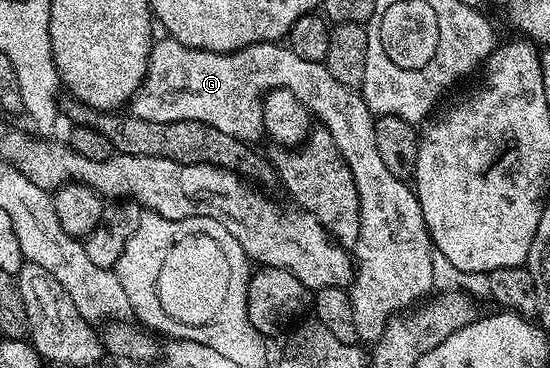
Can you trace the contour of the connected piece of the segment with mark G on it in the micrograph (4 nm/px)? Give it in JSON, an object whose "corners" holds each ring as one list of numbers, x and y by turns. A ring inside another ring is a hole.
{"corners":[[172,38,158,39,153,45,151,54,149,55,149,65,147,66,147,74,145,80,139,86,139,90,134,94,131,101,132,115,139,118,147,118,147,122,179,122,180,120,198,120,207,126,211,126,215,130,223,130,223,134,231,134,231,138,239,138,246,142,257,142,253,140,262,139,265,123,263,122,263,110,261,102,266,92,272,88,286,88,291,90,291,94,295,94,295,98,299,98,299,102,303,102,303,106,315,117,316,123,320,127,326,128,331,134,331,138,335,138,335,146,339,146,339,150,343,154,343,158,347,162,347,166,351,170,351,174,355,178,355,186,359,194,359,206,361,207,361,225,359,226,359,238,357,239,357,247,355,249,355,271,353,273,353,283,349,285,347,291,351,298,351,311,355,314,355,330,358,337,362,341,376,342,383,334,386,324,394,319,398,314,404,313,406,310,412,309,414,306,420,305,434,291,432,278,432,264,435,255,433,241,429,238,429,231,423,222,423,210,417,201,417,193,406,181,395,178,395,174,391,174,391,170,387,170,387,165,383,162,378,148,375,146,375,126,374,115,365,105,365,99,361,97,360,91,343,86,343,82,335,82,335,78,331,78,331,74,325,69,322,62,307,62,307,58,299,58,299,54,295,54,288,46,281,42,270,42,267,44,252,44,246,48,241,48,237,52,212,52,211,50,199,50,191,46,183,46,178,40]]}

